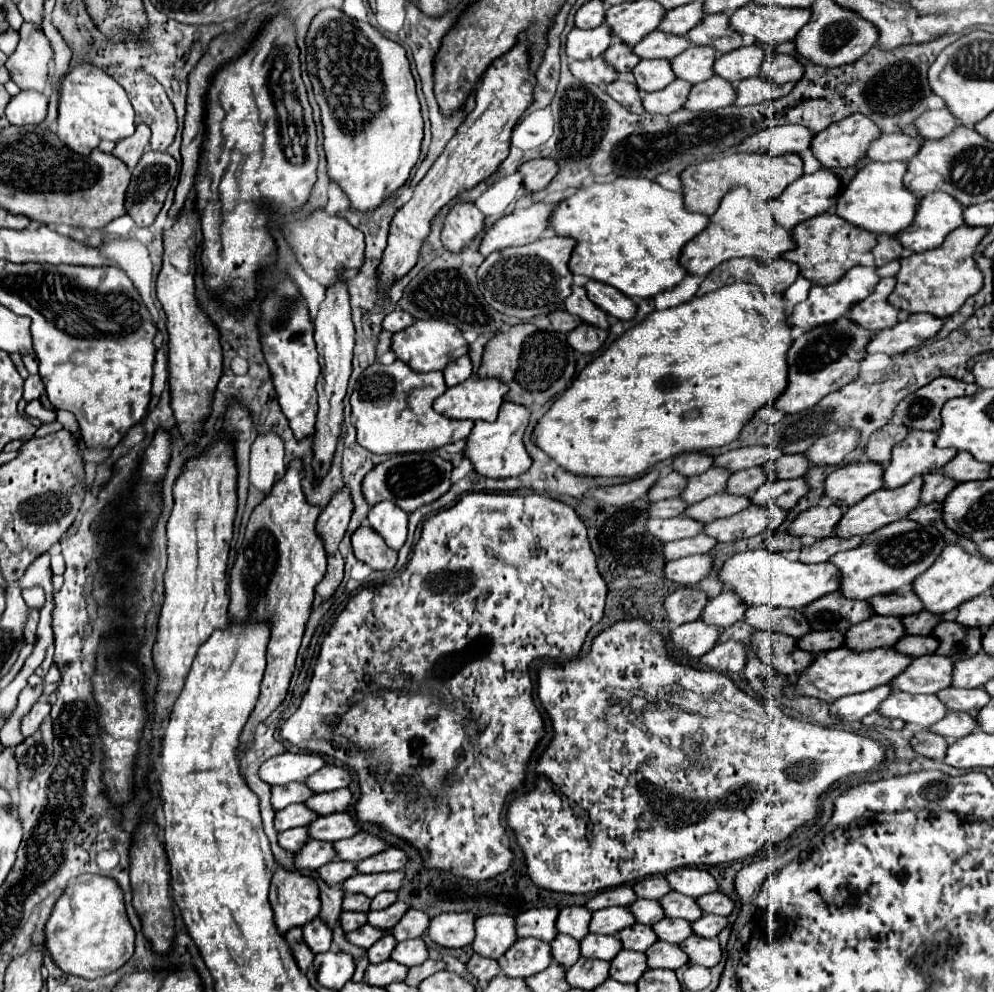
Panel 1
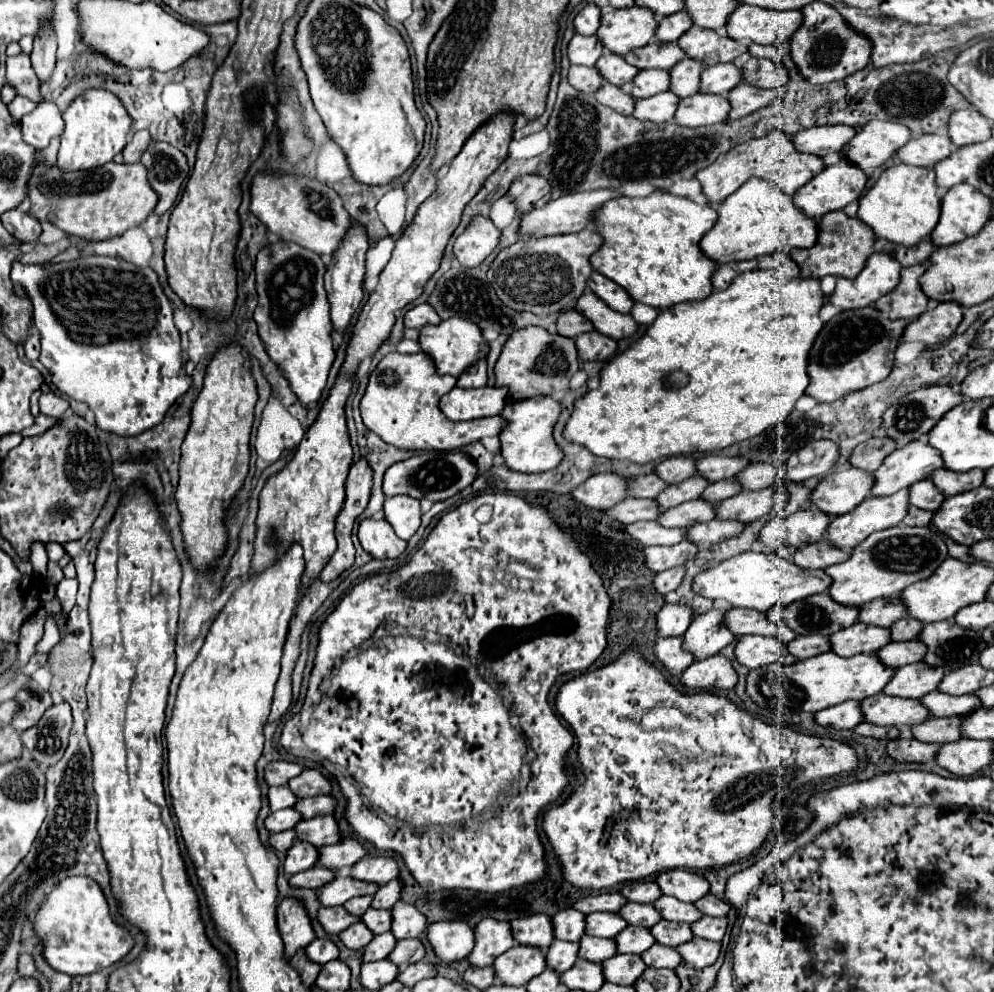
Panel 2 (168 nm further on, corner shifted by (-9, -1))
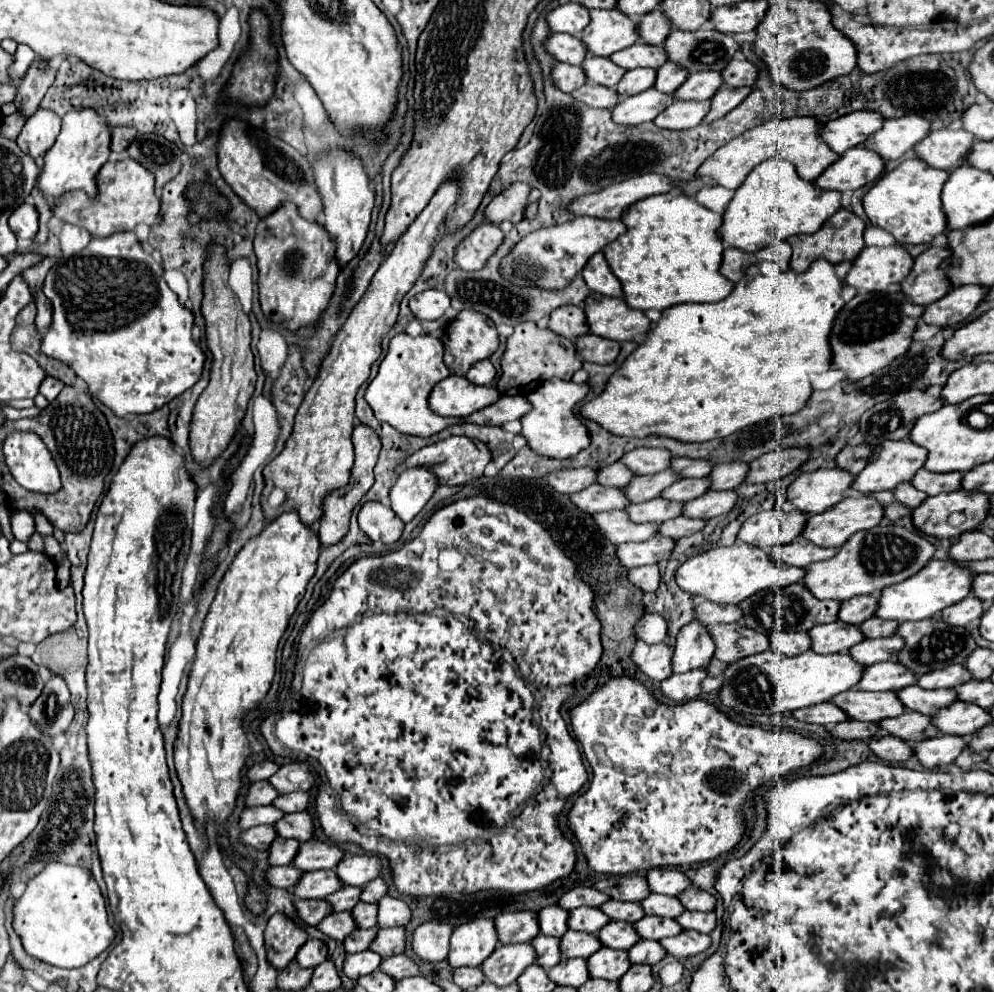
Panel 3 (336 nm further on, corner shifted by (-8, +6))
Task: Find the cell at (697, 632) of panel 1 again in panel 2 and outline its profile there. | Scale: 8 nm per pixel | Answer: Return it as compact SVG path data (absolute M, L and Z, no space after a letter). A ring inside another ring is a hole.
M682 636L658 638L656 644L654 644L654 654L656 654L656 658L664 664L664 668L666 668L672 676L682 674L682 672L694 662L692 652L684 650L682 644L684 644L684 638L682 638Z

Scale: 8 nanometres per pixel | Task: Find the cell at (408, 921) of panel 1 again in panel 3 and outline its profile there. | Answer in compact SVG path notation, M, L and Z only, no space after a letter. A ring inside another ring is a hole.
M383 895L377 901L377 923L397 923L407 925L411 919L411 909L405 901L395 899L391 895Z

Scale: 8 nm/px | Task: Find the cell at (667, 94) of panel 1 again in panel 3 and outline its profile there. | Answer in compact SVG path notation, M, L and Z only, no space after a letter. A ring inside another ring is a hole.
M649 89L643 91L641 95L631 95L619 101L611 109L611 117L617 125L641 125L645 121L653 121L671 103L673 103L671 95Z

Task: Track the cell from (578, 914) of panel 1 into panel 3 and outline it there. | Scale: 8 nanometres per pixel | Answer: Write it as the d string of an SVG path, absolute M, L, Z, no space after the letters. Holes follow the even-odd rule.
M553 905L553 907L543 907L537 913L537 921L539 921L539 929L543 935L551 935L551 937L561 937L567 931L567 911Z

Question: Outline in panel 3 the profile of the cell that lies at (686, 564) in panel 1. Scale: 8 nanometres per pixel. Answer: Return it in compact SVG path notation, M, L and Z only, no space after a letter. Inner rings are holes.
M657 565L633 567L633 569L629 569L627 579L629 579L629 583L633 583L635 587L639 587L643 593L655 591L655 589L657 589L657 583L659 583L659 571L657 571Z

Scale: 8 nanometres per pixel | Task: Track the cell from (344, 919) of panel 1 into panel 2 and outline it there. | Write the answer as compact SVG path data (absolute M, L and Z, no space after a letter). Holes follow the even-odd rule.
M332 906L332 908L322 908L318 912L318 920L324 926L324 930L328 934L340 934L344 932L348 926L360 922L362 918L350 914L344 906Z

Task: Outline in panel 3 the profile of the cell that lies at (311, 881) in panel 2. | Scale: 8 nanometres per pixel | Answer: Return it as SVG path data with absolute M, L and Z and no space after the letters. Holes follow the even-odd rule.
M285 865L285 867L269 867L265 873L265 879L271 887L283 887L283 889L291 889L293 883L297 883L301 871L295 871L293 865Z

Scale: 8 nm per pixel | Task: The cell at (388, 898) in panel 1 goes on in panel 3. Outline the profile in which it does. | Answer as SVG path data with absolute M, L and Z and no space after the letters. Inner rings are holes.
M377 877L377 879L373 879L373 881L369 881L365 885L365 889L361 891L359 899L365 901L365 903L377 903L377 899L381 899L385 893L387 893L387 887L385 887L383 879Z

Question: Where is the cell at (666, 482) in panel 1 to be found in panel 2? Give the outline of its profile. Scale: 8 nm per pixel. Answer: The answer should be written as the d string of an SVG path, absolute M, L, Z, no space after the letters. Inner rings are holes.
M658 474L648 476L636 476L634 486L630 486L630 496L634 498L656 498L660 492L664 492L670 484L658 478Z

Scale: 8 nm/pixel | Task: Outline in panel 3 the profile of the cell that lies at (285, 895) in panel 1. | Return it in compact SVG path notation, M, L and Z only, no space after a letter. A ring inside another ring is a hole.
M277 913L265 927L265 951L267 961L277 971L283 971L297 955L299 947L307 941L307 933L285 915Z

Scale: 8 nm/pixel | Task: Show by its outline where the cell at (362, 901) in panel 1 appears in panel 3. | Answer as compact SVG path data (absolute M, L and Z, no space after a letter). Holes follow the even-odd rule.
M341 887L339 891L331 893L325 901L329 903L331 911L351 911L359 901L361 889L359 887Z

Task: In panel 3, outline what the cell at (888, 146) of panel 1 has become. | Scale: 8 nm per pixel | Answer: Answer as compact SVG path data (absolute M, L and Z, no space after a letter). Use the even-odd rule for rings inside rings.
M941 129L931 131L925 141L915 147L919 159L935 169L957 169L965 163L965 155L971 151L975 137L963 129Z

